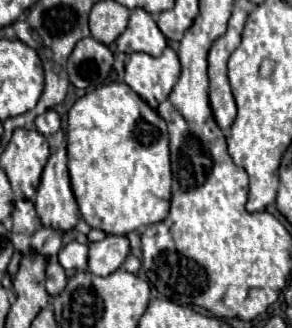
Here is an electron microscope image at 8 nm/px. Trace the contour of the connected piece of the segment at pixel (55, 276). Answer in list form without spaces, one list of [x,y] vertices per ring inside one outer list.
[[[49,261],[47,263],[47,293],[51,297],[59,295],[65,285],[67,285],[67,275],[65,275],[65,269],[59,265],[59,261]]]

